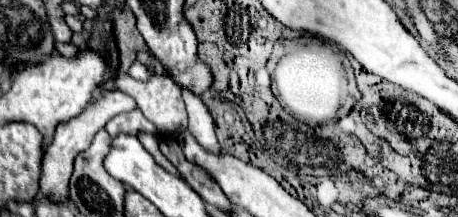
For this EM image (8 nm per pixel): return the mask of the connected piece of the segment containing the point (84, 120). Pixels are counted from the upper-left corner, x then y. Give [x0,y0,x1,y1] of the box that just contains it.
[40,89,132,201]

